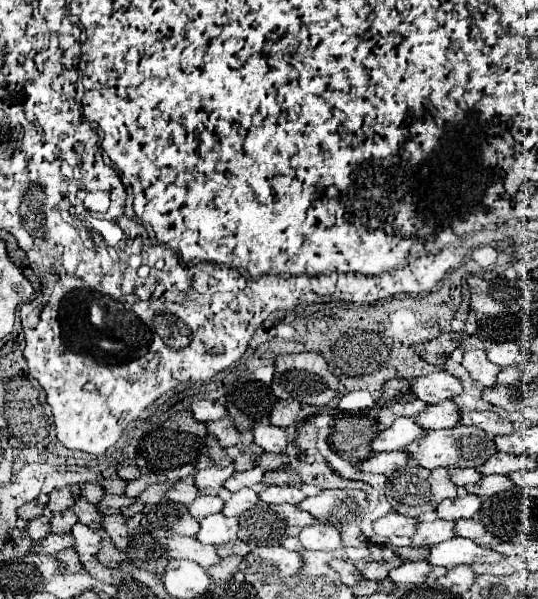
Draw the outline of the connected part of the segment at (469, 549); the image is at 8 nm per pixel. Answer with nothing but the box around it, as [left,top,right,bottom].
[428,537,504,569]

